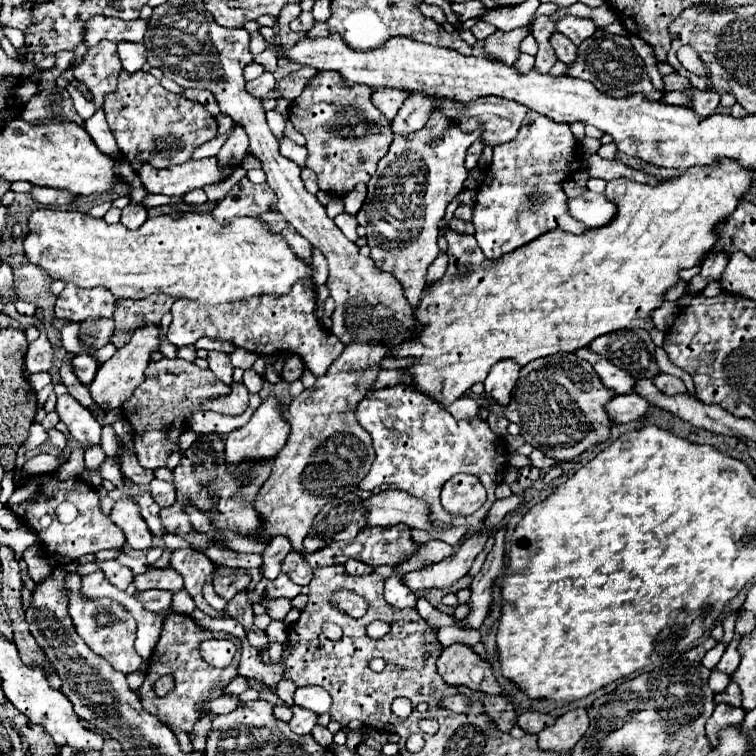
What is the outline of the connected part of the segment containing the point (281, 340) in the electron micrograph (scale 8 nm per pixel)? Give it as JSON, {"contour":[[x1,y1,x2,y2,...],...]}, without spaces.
{"contour":[[312,278,298,280,286,296,260,294,218,306,196,304,192,300,176,300,170,310,174,320,168,330,168,340,174,346,182,348,196,344,198,338,208,336,208,338,222,338,226,342,232,342,236,348,244,348,258,356,294,352,304,360,304,364,314,376,324,376,330,364,342,354,344,344,322,326,322,322,314,316,314,310,316,310,316,286]]}

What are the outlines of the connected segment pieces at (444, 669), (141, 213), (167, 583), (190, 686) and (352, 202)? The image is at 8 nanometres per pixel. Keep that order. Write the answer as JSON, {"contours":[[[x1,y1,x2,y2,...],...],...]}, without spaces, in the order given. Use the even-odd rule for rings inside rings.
{"contours":[[[452,644,444,648,436,662,437,671,448,686,468,686,484,694,500,694,492,668,466,644]],[[128,204,124,210,122,210,122,224,130,230,140,228,144,224,144,220,148,218,148,212,144,206,140,204]],[[150,568,148,572,134,576,134,586,138,592,156,588,156,590,168,590,176,594,178,590,182,590,182,580,180,580,180,574,172,568,164,568,164,570]],[[170,614,164,620,160,640,158,640,154,652,152,652,152,658,150,658,150,672,146,674,146,680,144,680,142,688,140,688,140,696,142,696,140,702,142,702,144,710,154,714,160,722,164,722,170,728,180,728,184,732,190,732,192,726,196,724,196,720,200,718,200,716,196,716,196,704,200,700,218,698,224,692,224,688,228,686,228,682,230,682,226,678,226,670,212,668,200,656,198,646,206,638,230,638,232,642,238,644,238,638,222,634,222,632,220,634,206,632,190,616,184,616,184,614],[168,674,174,678,174,690,170,694,166,694,164,698,158,698,154,694,154,684,162,676,168,676]],[[360,184,354,188,354,192,344,196,344,210,350,214,356,214,364,204,364,198,366,198,366,184]]]}

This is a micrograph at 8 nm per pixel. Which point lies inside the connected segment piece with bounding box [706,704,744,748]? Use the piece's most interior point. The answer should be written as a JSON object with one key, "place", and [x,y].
{"place":[724,714]}

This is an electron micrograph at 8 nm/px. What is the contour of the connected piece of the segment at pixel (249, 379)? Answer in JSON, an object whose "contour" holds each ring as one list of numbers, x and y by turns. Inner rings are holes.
{"contour":[[246,370,246,372,244,372,244,380,242,380,242,384,248,388,250,394,254,394,254,392,260,392,260,390,262,390,264,378,258,376,254,370]]}

